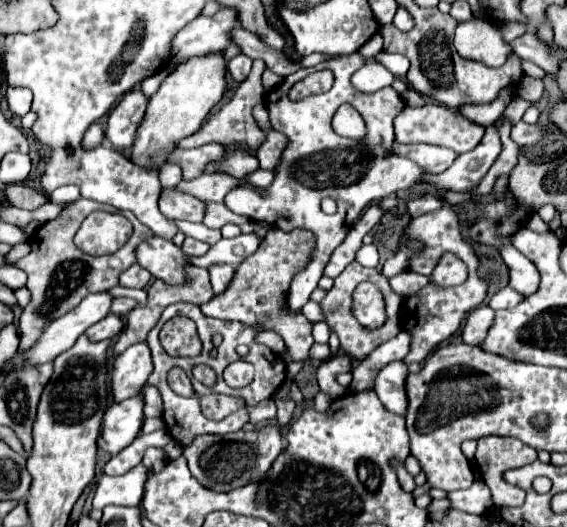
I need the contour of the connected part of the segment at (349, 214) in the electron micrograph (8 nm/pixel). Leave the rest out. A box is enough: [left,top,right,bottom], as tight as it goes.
[225,52,423,312]

